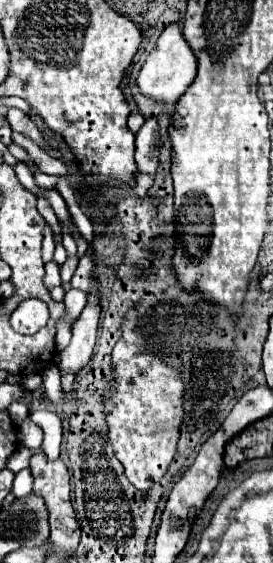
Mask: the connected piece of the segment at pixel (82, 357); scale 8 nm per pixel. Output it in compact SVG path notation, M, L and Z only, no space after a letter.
M87 294L89 304L73 324L73 338L65 350L59 352L59 364L57 368L63 374L77 374L91 358L93 346L95 346L95 332L99 322L99 298L95 294Z

